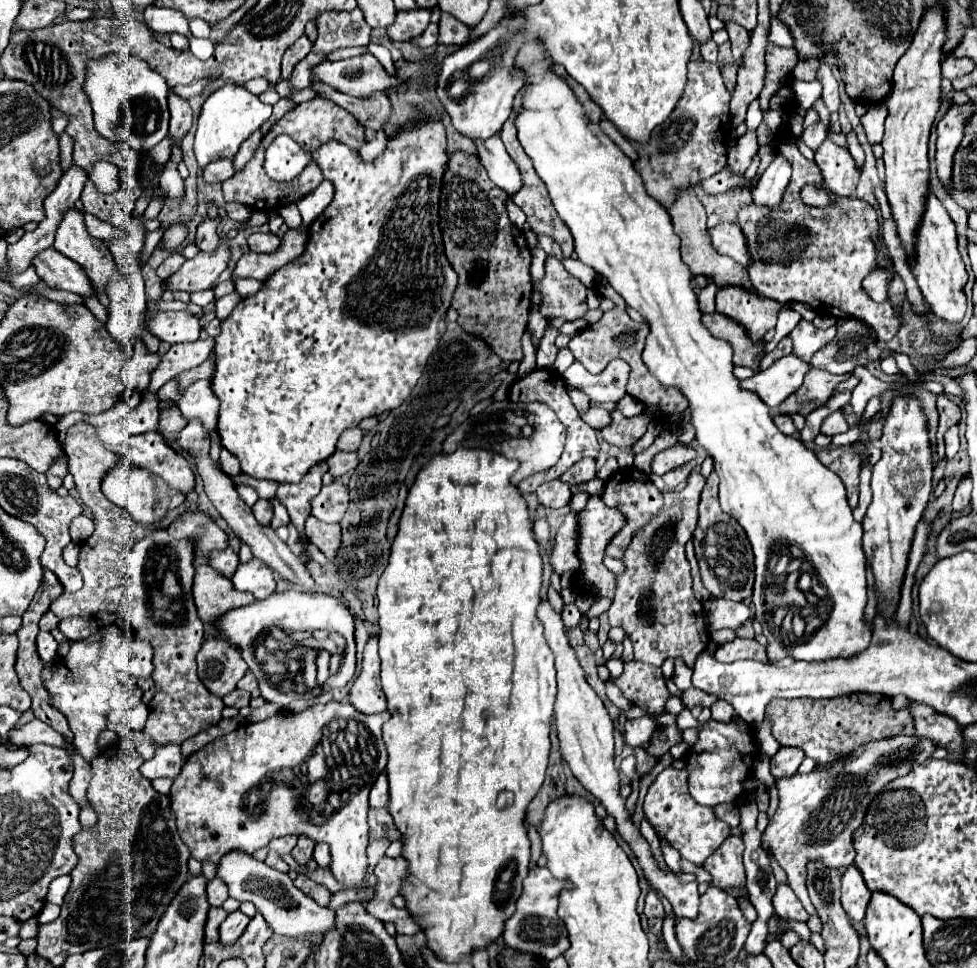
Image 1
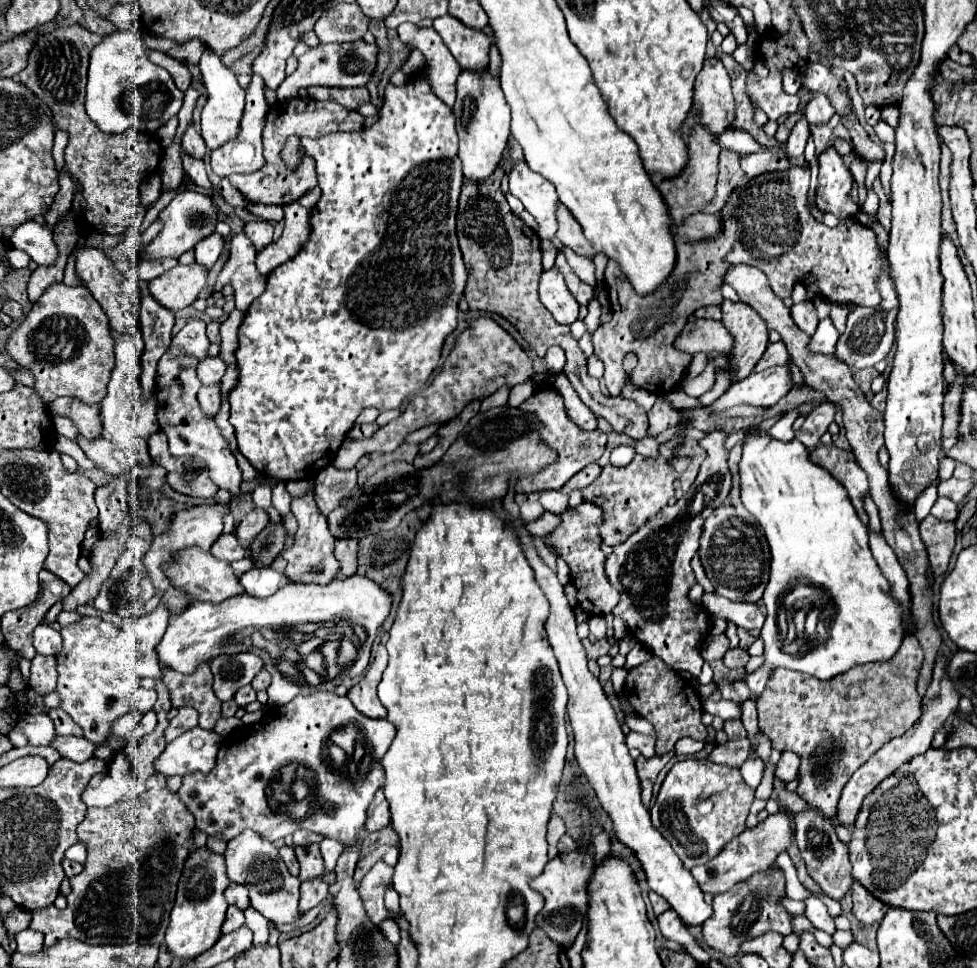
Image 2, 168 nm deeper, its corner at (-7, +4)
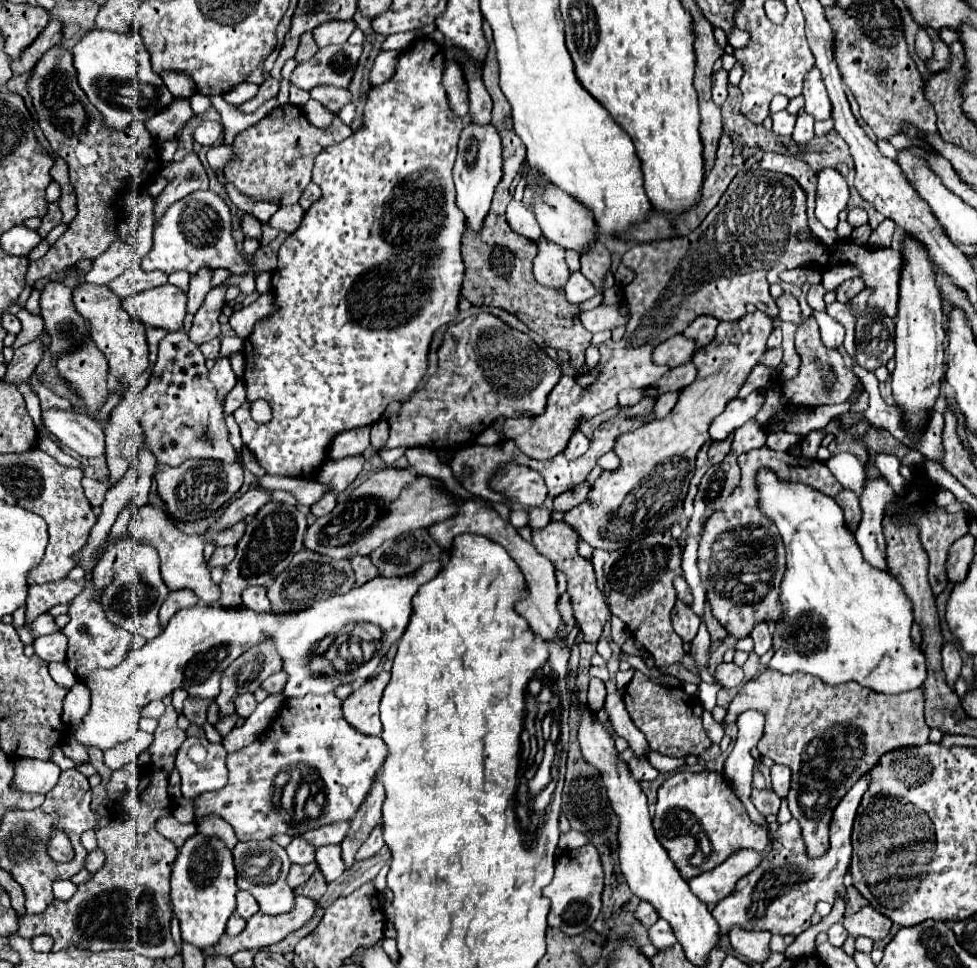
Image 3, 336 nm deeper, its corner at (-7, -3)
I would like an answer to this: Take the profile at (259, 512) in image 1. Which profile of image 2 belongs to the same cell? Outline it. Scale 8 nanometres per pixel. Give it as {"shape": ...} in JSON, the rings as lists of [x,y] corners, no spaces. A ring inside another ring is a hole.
{"shape":[[[254,508],[238,522],[238,526],[234,530],[236,538],[248,544],[248,540],[254,538],[266,526],[266,522],[268,522],[268,514],[264,512],[264,508]]]}

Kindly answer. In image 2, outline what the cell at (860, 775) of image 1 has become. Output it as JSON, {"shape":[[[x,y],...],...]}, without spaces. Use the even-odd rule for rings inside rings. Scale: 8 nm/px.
{"shape":[[[778,812],[760,822],[758,826],[754,826],[752,830],[742,832],[742,836],[732,838],[728,844],[724,844],[722,852],[716,858],[712,858],[708,864],[692,868],[692,876],[696,884],[702,888],[702,892],[710,892],[716,896],[730,890],[734,884],[750,878],[754,872],[772,866],[776,856],[782,850],[786,850],[788,844],[790,844],[790,814]]]}

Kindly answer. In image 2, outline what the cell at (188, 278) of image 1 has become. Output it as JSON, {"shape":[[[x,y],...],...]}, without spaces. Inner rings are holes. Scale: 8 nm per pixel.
{"shape":[[[198,264],[188,266],[174,266],[166,274],[148,282],[148,292],[154,296],[158,304],[176,312],[190,306],[198,292],[204,288],[208,272],[198,268]]]}

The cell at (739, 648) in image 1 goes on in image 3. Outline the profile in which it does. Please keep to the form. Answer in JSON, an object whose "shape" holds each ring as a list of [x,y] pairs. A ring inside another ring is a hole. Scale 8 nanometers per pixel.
{"shape":[[[720,663],[714,677],[718,679],[718,683],[720,683],[722,687],[732,689],[732,687],[740,685],[744,673],[742,673],[742,667],[738,667],[736,663]]]}

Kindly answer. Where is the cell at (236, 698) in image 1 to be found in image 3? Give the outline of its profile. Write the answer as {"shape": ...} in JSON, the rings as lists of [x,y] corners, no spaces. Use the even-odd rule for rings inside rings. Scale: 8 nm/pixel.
{"shape":[[[244,693],[244,695],[238,695],[236,697],[236,713],[246,719],[252,715],[252,711],[256,709],[256,699],[252,693]]]}

